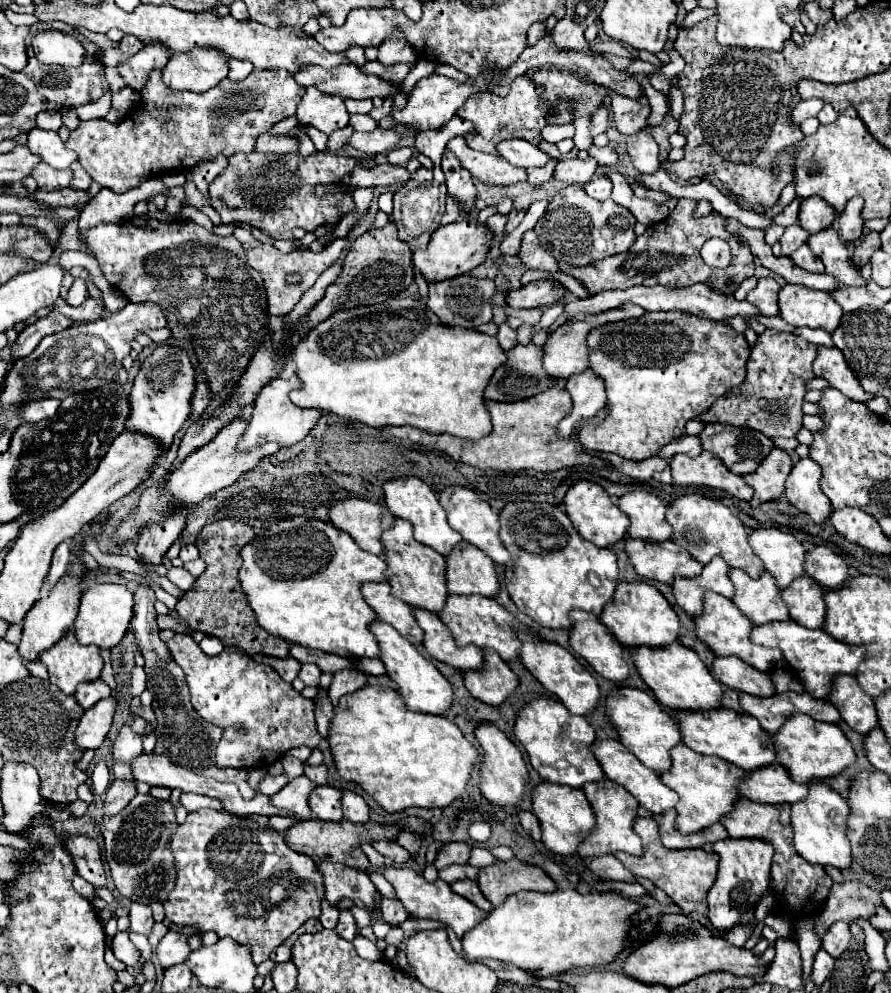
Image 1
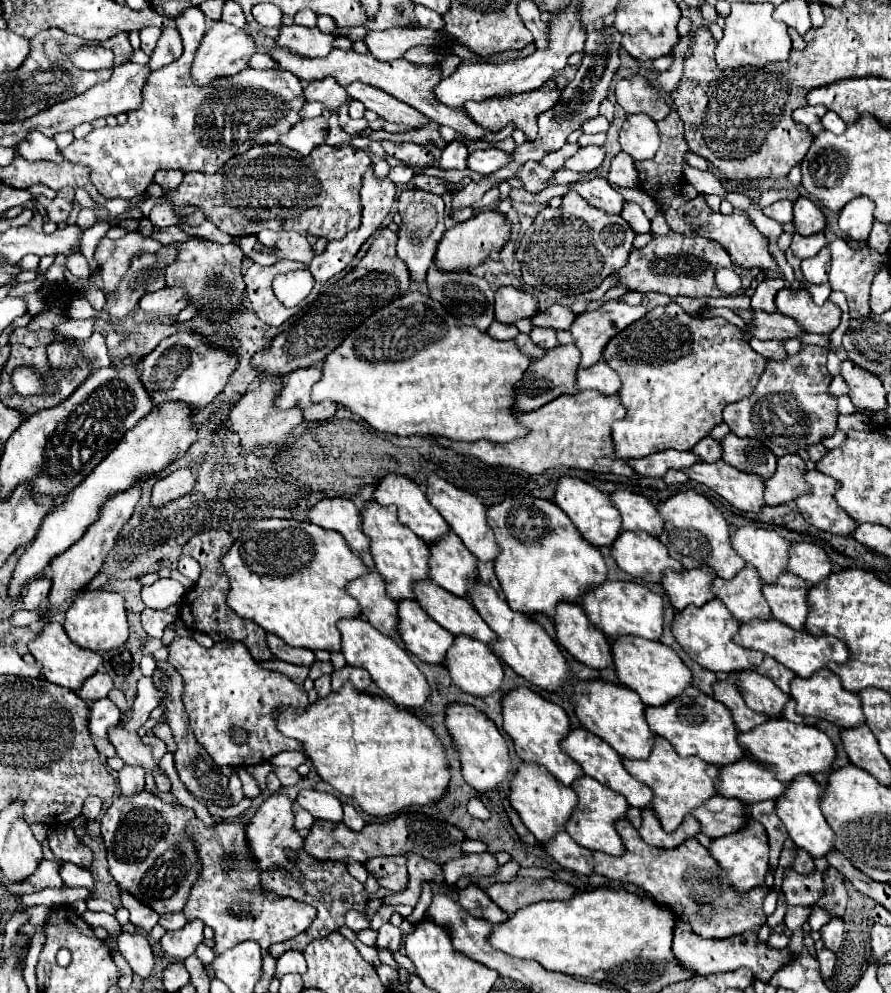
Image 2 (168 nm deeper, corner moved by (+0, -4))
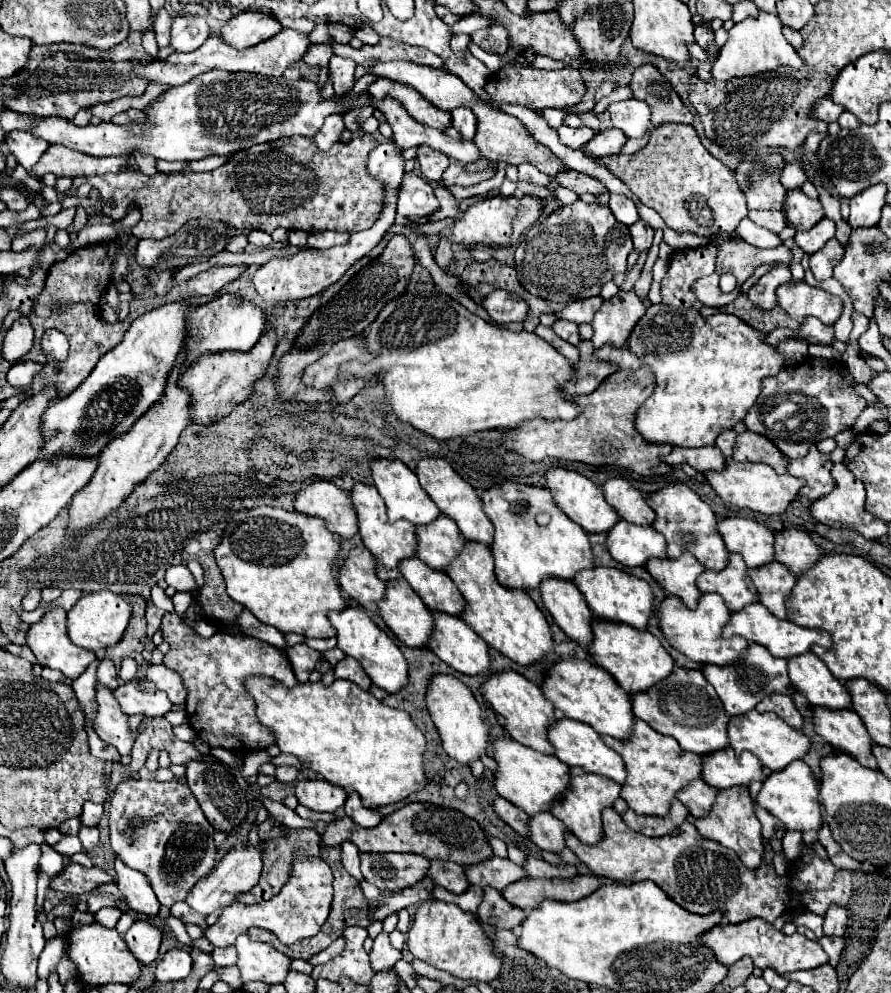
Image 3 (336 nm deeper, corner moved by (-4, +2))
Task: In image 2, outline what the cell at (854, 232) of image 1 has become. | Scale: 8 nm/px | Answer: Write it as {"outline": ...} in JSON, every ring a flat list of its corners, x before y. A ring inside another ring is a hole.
{"outline":[[855,197,853,201,849,201,841,209,839,217,841,231,855,241,865,241,873,225,873,209,875,205,873,201,869,201,869,197]]}

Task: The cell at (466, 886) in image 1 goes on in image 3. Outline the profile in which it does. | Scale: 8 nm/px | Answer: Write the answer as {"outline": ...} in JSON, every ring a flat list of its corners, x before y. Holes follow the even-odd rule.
{"outline":[[485,887,483,889,483,901,479,905,477,917,479,917,479,921,483,925,515,929,525,919,525,911,515,907,515,905,511,905,511,903,507,903,497,889]]}

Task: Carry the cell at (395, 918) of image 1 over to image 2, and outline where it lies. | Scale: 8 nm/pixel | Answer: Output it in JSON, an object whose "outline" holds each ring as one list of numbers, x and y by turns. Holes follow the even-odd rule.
{"outline":[[389,921,383,923,383,927,379,929,379,937,375,941,375,949,389,949,391,953,395,953,399,949,399,943,401,943,401,931]]}

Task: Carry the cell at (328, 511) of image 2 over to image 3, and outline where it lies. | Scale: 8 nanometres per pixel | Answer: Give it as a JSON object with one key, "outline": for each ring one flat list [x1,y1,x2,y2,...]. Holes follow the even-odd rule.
{"outline":[[315,481,295,497,295,509,305,515,321,517,333,533,353,539,359,533,357,513,347,491,331,481]]}

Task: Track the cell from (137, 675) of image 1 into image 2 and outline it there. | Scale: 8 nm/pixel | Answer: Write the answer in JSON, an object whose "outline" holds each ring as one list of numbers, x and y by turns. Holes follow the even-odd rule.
{"outline":[[141,677,137,683,137,699,133,705,133,719,125,725,129,731,137,731,147,719,149,713,165,699,165,693,155,687,151,677]]}

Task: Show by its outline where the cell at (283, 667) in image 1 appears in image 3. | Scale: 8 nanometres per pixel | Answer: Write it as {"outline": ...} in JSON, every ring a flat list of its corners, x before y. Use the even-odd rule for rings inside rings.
{"outline":[[293,645,287,647,287,659,293,667,293,673,297,679,307,679,309,681,309,673,315,669,315,665,321,659,321,653,307,647,307,645]]}

